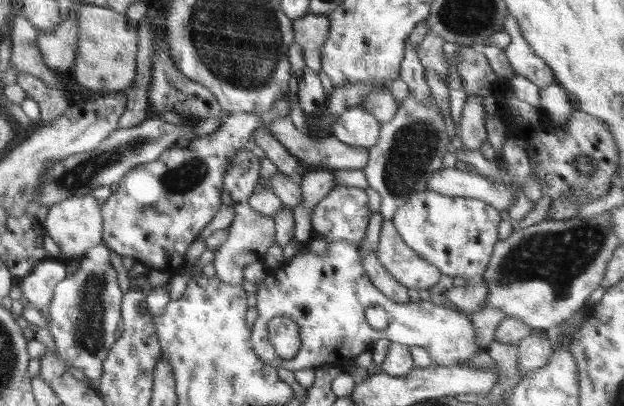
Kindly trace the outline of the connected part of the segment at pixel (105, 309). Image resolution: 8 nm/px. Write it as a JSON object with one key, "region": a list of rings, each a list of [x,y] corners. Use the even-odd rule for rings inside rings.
{"region":[[[84,256],[78,269],[55,286],[53,298],[45,309],[51,318],[46,327],[55,340],[57,355],[69,367],[82,370],[87,383],[95,389],[100,385],[104,360],[116,341],[115,332],[122,320],[120,308],[124,294],[119,288],[109,262],[101,264]]]}

